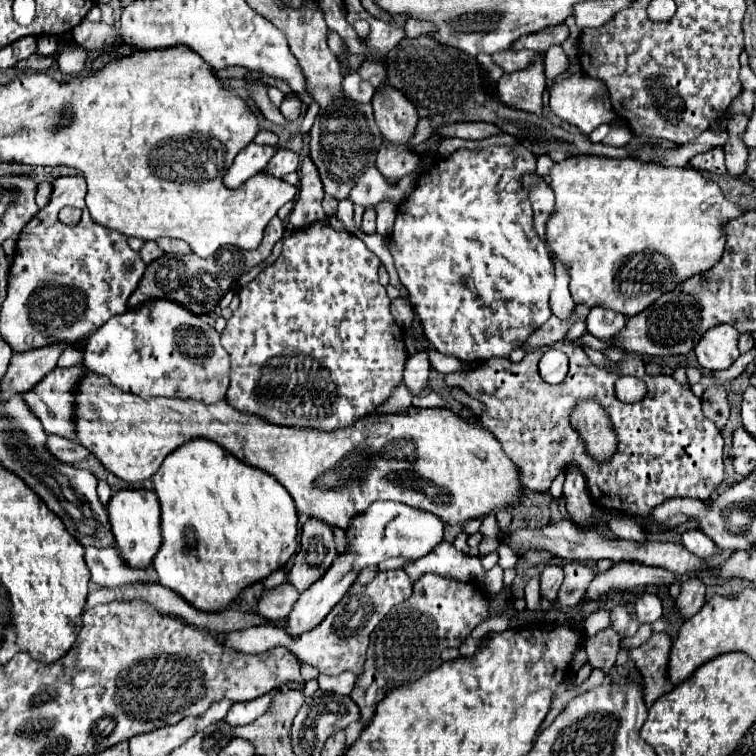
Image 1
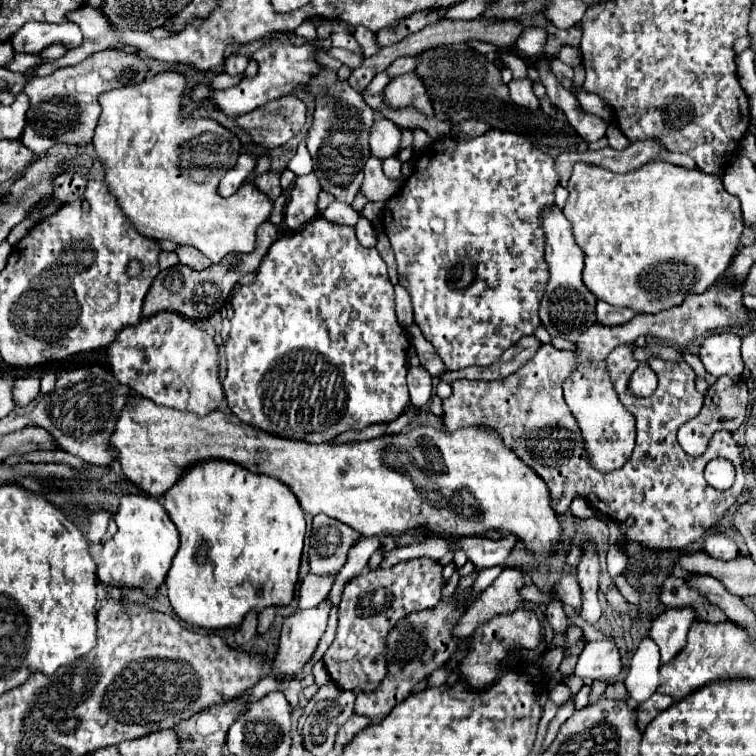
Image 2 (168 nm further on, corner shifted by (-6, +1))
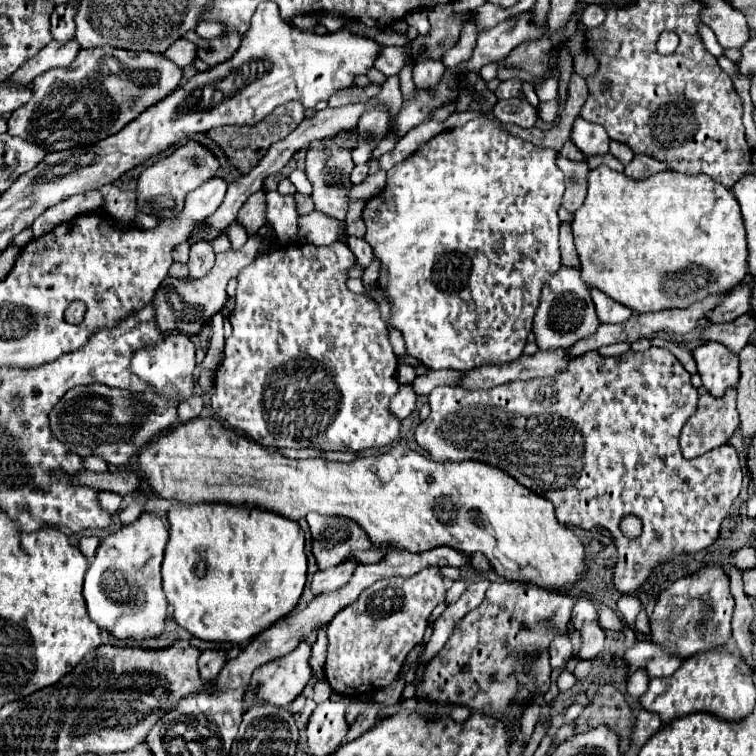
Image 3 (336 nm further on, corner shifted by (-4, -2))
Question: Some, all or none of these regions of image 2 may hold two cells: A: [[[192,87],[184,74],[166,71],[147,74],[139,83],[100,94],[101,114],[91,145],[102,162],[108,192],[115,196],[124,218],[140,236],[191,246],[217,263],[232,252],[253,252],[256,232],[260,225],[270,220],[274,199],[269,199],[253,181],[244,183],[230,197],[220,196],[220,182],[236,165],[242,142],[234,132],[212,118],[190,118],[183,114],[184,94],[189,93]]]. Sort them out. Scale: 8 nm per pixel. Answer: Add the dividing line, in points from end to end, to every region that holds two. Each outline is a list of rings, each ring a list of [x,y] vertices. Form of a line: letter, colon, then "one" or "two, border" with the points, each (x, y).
A: one

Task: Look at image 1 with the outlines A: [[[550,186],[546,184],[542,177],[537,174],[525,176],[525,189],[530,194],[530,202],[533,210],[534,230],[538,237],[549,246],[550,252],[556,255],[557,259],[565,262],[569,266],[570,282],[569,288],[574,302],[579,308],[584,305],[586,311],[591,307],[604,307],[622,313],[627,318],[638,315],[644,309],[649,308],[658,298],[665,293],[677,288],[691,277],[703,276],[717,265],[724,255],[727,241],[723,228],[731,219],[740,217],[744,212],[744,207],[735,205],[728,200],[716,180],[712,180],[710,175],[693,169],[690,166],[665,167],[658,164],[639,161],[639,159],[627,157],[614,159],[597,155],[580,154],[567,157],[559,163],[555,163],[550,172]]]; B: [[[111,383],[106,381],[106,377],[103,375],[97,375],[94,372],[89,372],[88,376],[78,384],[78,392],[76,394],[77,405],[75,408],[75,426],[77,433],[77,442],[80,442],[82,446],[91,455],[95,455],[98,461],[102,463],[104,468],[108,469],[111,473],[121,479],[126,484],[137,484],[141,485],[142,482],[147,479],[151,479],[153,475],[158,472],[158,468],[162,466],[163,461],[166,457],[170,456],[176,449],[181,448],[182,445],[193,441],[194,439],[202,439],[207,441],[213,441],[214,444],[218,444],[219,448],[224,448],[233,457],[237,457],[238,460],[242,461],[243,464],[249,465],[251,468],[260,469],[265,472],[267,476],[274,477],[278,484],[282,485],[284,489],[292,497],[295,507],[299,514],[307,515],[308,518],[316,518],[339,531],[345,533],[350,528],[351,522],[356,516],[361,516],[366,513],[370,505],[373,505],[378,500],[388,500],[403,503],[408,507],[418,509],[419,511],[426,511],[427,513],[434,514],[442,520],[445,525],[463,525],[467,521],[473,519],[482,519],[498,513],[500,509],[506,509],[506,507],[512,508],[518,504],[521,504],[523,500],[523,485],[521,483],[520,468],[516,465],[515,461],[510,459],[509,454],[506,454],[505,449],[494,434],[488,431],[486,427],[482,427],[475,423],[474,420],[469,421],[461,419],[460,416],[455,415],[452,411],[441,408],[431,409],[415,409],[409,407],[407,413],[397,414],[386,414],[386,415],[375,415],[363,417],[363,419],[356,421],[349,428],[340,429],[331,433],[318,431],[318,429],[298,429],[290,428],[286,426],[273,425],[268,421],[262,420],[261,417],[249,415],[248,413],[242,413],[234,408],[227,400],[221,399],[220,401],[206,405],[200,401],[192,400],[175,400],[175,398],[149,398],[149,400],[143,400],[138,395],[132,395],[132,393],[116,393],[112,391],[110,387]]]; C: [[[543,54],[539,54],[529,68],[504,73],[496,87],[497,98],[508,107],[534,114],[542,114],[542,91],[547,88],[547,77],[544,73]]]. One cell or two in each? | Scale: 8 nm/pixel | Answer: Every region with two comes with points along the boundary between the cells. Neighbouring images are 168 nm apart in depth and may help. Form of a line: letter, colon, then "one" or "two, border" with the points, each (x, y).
A: two, border (550, 185), (554, 193), (555, 207), (545, 224), (546, 242)
B: one
C: one

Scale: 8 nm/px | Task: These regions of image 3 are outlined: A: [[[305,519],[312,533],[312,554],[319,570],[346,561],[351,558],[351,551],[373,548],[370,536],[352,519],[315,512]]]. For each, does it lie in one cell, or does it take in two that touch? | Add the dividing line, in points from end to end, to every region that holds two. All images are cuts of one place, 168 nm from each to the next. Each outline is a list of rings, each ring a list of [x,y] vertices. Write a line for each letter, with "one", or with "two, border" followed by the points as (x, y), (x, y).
A: one

